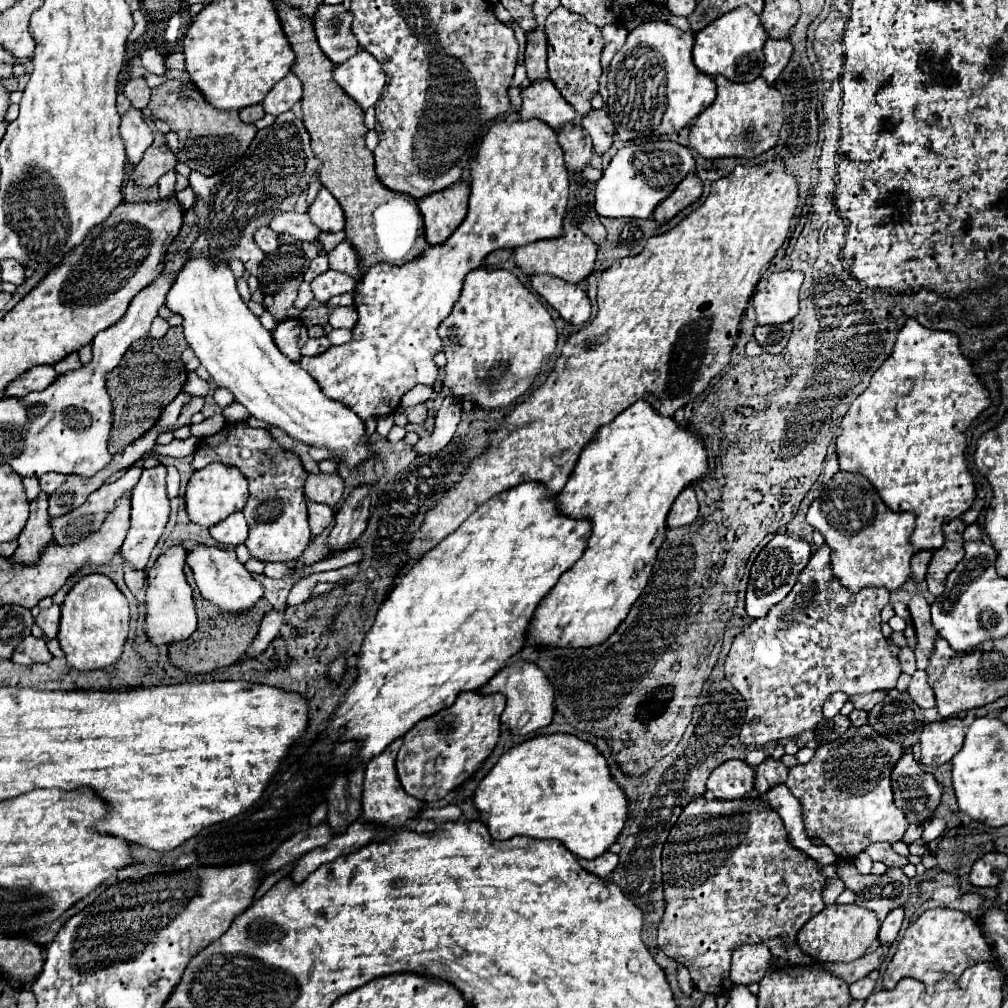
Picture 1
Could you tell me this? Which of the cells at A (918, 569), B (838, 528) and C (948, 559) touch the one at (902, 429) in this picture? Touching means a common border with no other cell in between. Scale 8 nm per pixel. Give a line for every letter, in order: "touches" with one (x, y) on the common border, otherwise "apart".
A: touches (924, 548)
B: touches (886, 503)
C: touches (943, 532)

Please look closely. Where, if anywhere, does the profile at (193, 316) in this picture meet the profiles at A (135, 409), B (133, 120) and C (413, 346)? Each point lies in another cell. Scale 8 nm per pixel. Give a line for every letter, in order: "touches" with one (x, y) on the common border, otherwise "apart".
A: touches (184, 337)
B: apart
C: touches (326, 395)

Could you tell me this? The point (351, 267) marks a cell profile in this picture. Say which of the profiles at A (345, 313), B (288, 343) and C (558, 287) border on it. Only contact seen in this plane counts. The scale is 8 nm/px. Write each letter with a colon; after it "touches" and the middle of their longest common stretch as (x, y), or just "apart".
A: apart
B: apart
C: apart

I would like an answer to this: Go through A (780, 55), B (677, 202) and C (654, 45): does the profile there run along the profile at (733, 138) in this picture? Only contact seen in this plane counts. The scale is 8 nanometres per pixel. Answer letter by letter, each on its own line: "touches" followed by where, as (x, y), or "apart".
A: touches (765, 80)
B: apart
C: touches (708, 105)

